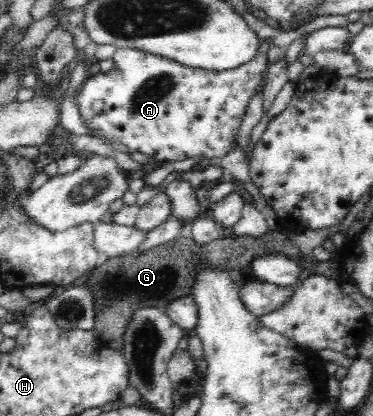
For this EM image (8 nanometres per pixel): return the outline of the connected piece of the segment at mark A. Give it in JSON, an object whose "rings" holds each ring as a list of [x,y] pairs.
{"rings":[[[117,49],[113,56],[115,67],[108,73],[90,74],[76,96],[81,119],[99,139],[107,138],[129,147],[129,151],[145,153],[157,162],[183,161],[194,157],[225,157],[235,144],[237,130],[249,102],[262,83],[269,57],[259,52],[256,57],[237,67],[224,71],[208,71],[186,67],[177,61],[158,57],[139,49]]]}

